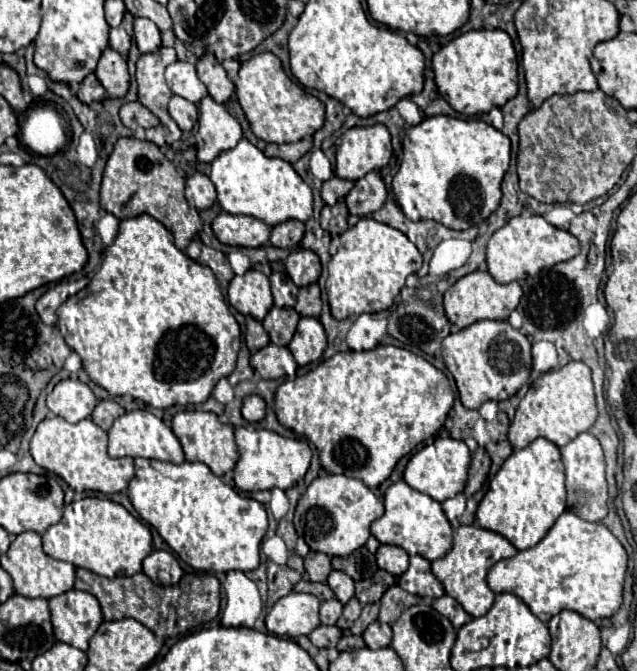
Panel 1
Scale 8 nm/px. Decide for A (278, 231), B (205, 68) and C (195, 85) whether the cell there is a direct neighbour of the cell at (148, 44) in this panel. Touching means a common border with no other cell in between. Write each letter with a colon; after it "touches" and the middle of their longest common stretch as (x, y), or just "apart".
A: apart
B: apart
C: apart

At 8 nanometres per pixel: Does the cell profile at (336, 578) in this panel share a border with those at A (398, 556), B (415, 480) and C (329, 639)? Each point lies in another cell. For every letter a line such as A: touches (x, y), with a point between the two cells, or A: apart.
A: apart
B: apart
C: apart

